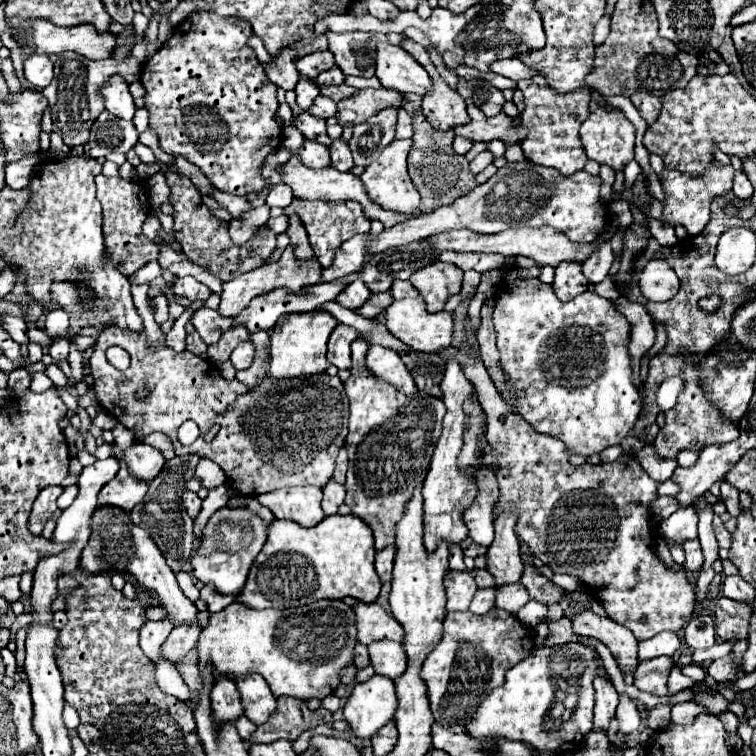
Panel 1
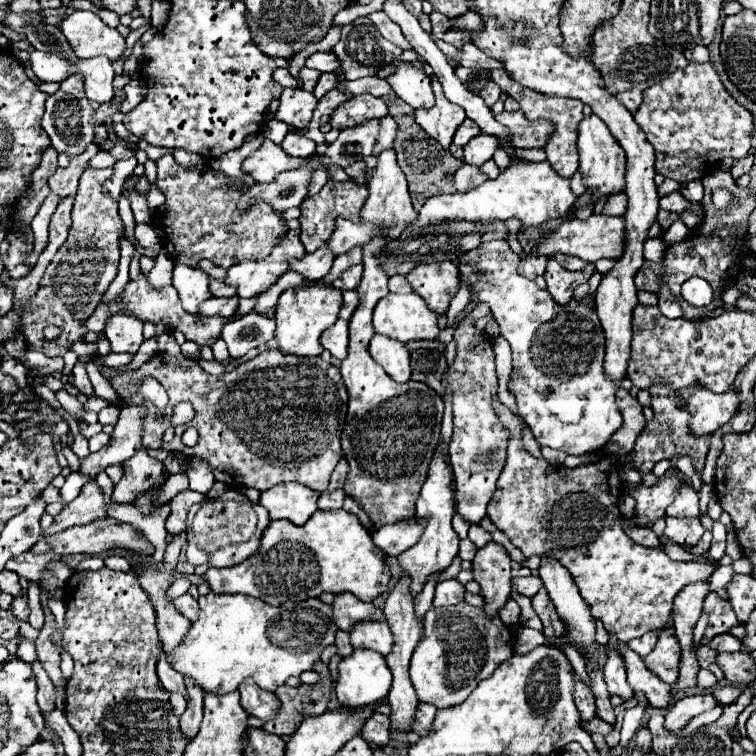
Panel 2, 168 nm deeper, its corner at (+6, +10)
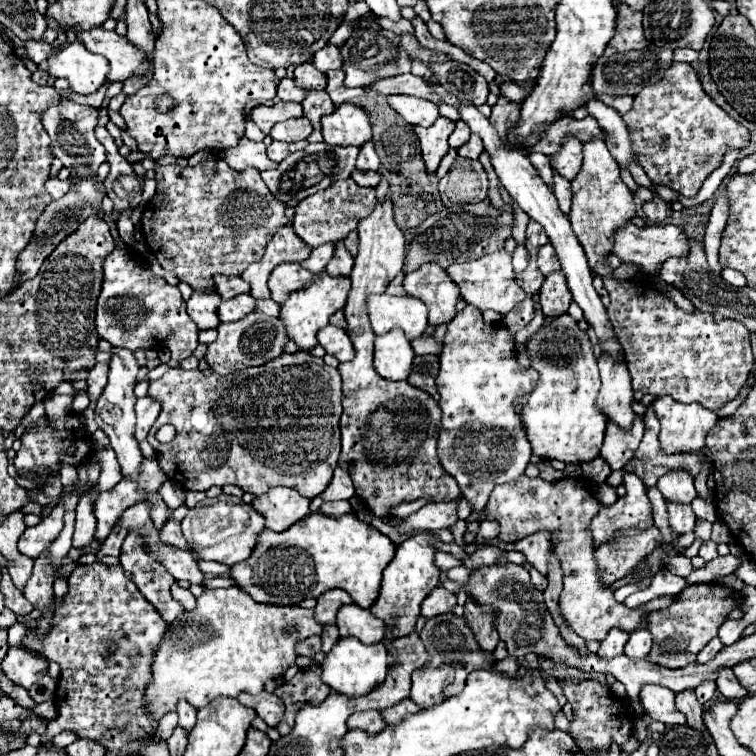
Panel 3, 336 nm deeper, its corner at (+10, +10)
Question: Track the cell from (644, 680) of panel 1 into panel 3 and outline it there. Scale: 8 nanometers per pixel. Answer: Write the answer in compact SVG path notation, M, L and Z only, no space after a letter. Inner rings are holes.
M716 583L706 585L690 585L680 595L676 595L674 603L668 609L648 613L648 631L654 637L650 661L656 661L658 653L698 653L710 639L718 635L720 625L728 619L728 613L740 603L740 593L720 587Z

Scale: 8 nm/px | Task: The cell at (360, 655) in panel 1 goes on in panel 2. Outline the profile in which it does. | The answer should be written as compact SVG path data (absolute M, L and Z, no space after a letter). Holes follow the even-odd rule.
M344 631L336 633L336 649L340 657L348 657L352 653L352 645L350 645L350 637Z

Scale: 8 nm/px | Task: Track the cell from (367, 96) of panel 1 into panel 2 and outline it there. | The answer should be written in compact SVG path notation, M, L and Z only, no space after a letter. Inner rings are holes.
M356 95L352 99L348 99L346 103L342 103L340 107L336 107L336 111L330 117L330 125L332 129L348 129L348 127L356 127L362 125L366 121L372 119L382 119L388 115L388 105L374 97L374 95Z

